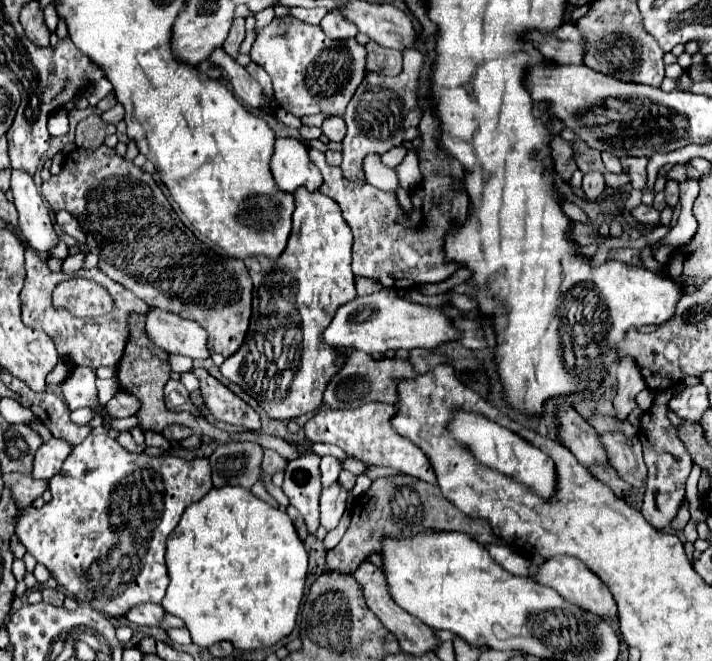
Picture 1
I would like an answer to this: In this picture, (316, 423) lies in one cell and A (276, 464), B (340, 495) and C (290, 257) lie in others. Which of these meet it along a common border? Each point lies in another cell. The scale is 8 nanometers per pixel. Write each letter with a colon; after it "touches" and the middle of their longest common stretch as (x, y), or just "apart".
A: apart
B: apart
C: touches (314, 412)

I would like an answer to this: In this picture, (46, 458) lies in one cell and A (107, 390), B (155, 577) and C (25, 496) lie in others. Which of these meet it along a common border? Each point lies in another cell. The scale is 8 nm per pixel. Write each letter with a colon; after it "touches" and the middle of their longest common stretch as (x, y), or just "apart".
A: apart
B: touches (62, 463)
C: touches (38, 478)

